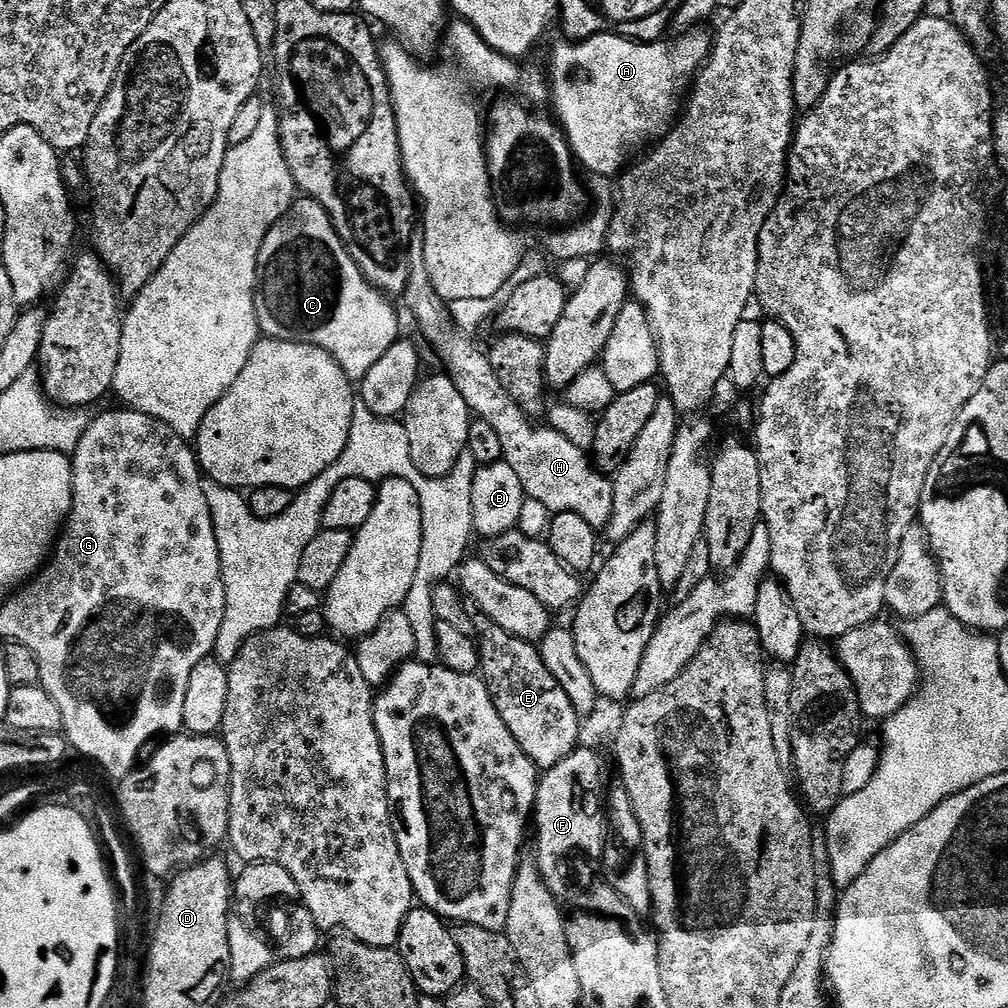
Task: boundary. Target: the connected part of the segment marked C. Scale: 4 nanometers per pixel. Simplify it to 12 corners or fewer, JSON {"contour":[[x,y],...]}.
{"contour":[[317,200],[266,234],[265,337],[359,382],[401,335]]}

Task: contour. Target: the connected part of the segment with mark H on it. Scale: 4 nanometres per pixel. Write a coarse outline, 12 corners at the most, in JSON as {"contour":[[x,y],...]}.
{"contour":[[408,245],[402,303],[525,497],[607,529],[612,480],[510,398]]}

